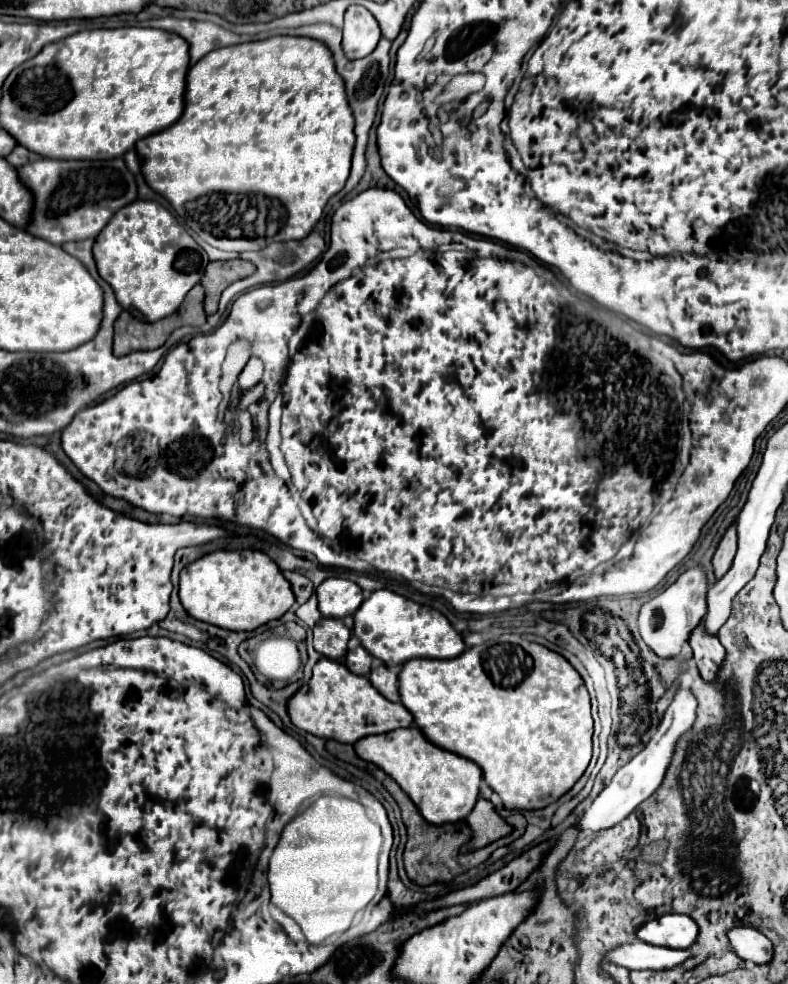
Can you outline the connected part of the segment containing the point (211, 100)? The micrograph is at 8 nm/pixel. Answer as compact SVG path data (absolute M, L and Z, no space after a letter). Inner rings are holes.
M288 35L216 49L190 67L188 77L186 77L184 101L186 101L184 113L174 125L170 125L168 129L160 133L148 135L136 143L138 159L142 165L142 175L146 183L150 185L150 189L154 189L156 193L160 193L162 197L170 201L178 217L188 223L186 227L196 231L198 237L204 239L208 245L222 249L222 251L236 251L236 253L260 251L270 243L304 239L322 217L322 209L328 203L328 199L344 187L348 173L350 173L352 149L356 143L354 115L352 115L352 109L348 109L348 97L344 93L344 79L336 73L336 65L332 65L332 51L322 41L316 41L310 37L306 39L288 37Z

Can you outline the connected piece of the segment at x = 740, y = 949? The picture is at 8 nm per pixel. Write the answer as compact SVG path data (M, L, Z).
M732 927L728 931L732 951L746 963L768 963L772 959L772 943L760 931L750 927Z

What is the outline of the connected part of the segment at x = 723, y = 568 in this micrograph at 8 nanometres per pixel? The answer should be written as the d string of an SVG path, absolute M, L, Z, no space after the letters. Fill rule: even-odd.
M730 527L726 531L726 535L722 537L722 541L714 553L714 559L712 559L716 579L724 577L724 573L730 569L730 565L734 561L734 555L736 555L736 527Z

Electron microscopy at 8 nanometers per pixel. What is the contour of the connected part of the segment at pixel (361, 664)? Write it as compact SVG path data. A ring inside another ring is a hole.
M356 647L354 651L348 651L346 655L346 667L356 675L368 677L370 663L372 663L372 655L364 647Z

